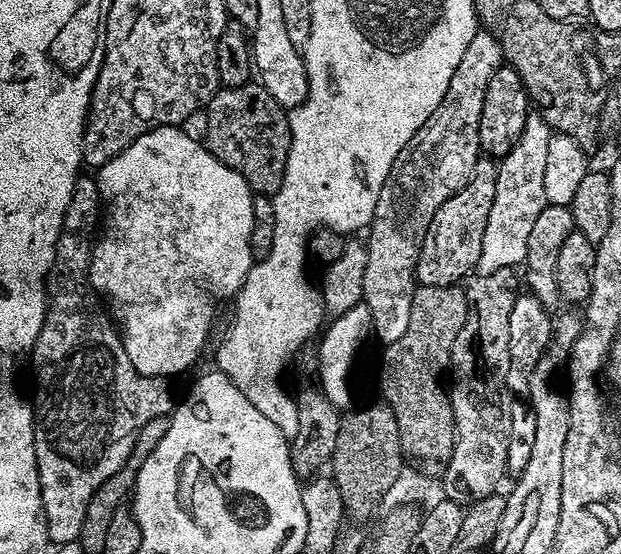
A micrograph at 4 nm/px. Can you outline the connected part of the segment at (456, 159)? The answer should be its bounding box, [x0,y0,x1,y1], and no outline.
[363,31,502,346]

